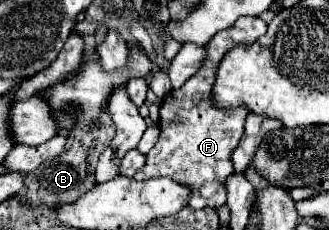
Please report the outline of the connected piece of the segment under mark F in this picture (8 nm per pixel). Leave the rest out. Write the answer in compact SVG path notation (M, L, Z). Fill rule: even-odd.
M239 18L231 28L225 28L223 32L217 32L211 42L205 46L205 60L201 62L199 70L179 88L179 90L171 90L165 98L163 104L159 108L159 140L153 146L153 150L147 152L147 162L145 166L133 176L135 180L149 180L149 178L161 178L161 176L169 176L171 180L185 184L191 194L187 200L187 206L193 210L201 210L201 208L219 208L225 204L227 192L225 192L225 180L227 176L231 176L235 172L233 168L233 160L231 154L235 152L235 146L239 144L241 136L243 136L243 122L249 114L247 108L221 108L213 102L213 82L215 82L215 72L219 68L219 62L223 60L223 56L233 50L235 46L249 46L253 44L259 36L263 36L267 32L267 24L261 18Z

